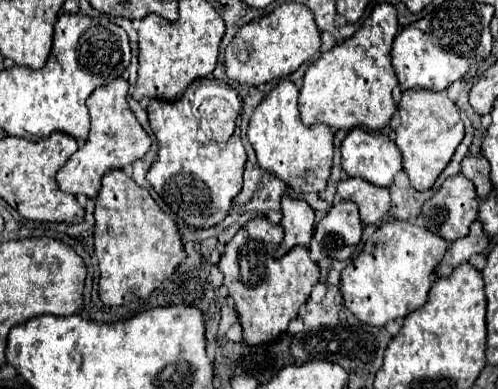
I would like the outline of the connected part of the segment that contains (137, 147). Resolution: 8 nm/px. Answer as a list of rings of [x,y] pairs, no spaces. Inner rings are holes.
[[[118,77],[110,81],[108,85],[98,87],[86,101],[90,117],[92,117],[92,127],[88,139],[80,145],[80,149],[66,161],[66,165],[58,171],[58,185],[62,191],[70,195],[86,195],[86,197],[96,197],[100,191],[100,179],[106,171],[110,169],[120,169],[126,163],[134,163],[142,159],[150,151],[150,137],[142,129],[142,125],[136,121],[134,113],[128,107],[126,101],[128,95],[128,81],[124,77]]]

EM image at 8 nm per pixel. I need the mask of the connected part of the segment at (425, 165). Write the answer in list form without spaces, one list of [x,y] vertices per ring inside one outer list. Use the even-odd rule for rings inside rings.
[[[408,89],[402,93],[398,103],[400,125],[396,127],[396,145],[402,151],[402,167],[410,177],[410,185],[418,191],[428,191],[444,167],[450,163],[456,147],[464,139],[464,123],[460,111],[450,101],[446,91],[426,91],[426,89]]]

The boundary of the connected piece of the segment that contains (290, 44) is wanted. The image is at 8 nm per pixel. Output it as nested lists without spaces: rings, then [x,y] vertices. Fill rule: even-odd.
[[[284,3],[260,21],[244,25],[226,47],[226,73],[230,79],[246,85],[264,85],[274,77],[288,77],[320,49],[320,31],[308,7],[300,3]]]

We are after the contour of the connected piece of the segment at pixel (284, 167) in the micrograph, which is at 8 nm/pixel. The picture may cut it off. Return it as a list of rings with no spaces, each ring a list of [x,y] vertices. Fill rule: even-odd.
[[[282,79],[254,109],[248,123],[248,141],[252,143],[260,167],[280,177],[298,193],[322,191],[332,169],[332,139],[334,131],[330,125],[304,125],[298,111],[298,87]]]

